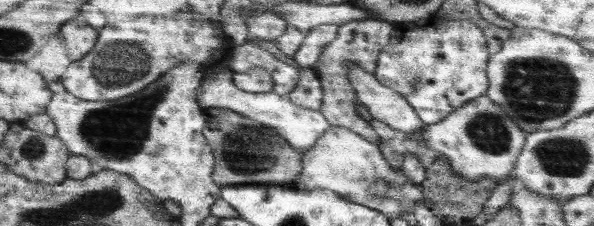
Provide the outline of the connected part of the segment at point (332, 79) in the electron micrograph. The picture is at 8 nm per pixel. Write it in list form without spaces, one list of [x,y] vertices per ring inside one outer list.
[[[375,18],[356,19],[350,22],[345,22],[337,29],[337,36],[320,52],[318,62],[312,66],[314,74],[320,81],[323,102],[319,112],[326,120],[334,126],[341,126],[352,130],[356,134],[360,134],[378,145],[380,137],[372,128],[370,122],[364,120],[357,112],[357,106],[360,103],[356,100],[356,92],[350,86],[350,80],[347,78],[348,69],[352,65],[360,65],[368,73],[374,74],[376,70],[377,60],[384,46],[389,44],[392,32],[393,23],[376,20]]]

